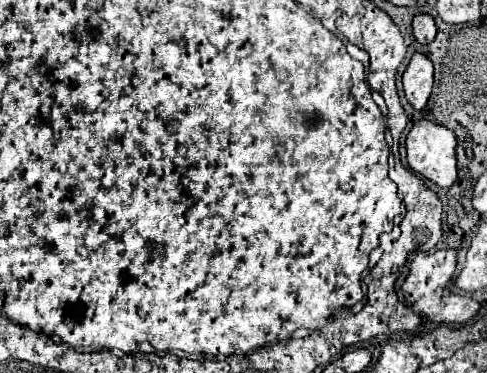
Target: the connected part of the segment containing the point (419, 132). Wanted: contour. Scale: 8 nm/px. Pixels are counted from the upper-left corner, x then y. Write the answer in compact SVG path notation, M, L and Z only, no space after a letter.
M422 118L422 120L414 122L414 126L410 128L410 132L406 136L408 164L412 170L416 170L418 174L436 182L440 188L450 188L456 180L456 146L458 146L456 134L450 128Z

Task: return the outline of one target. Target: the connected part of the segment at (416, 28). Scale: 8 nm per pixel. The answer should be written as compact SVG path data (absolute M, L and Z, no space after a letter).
M416 14L412 20L412 32L420 44L430 44L436 38L434 18L430 14Z

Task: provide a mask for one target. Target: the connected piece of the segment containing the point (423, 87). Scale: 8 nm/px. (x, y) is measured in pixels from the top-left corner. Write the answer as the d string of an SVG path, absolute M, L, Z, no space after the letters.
M414 54L410 58L410 64L402 76L402 82L404 82L404 92L406 92L406 98L408 102L416 108L416 110L422 110L430 98L430 92L432 92L432 78L434 74L434 68L432 68L432 62L424 56L424 54Z

